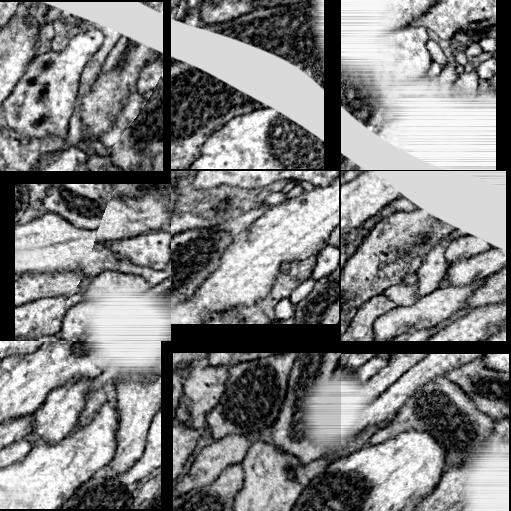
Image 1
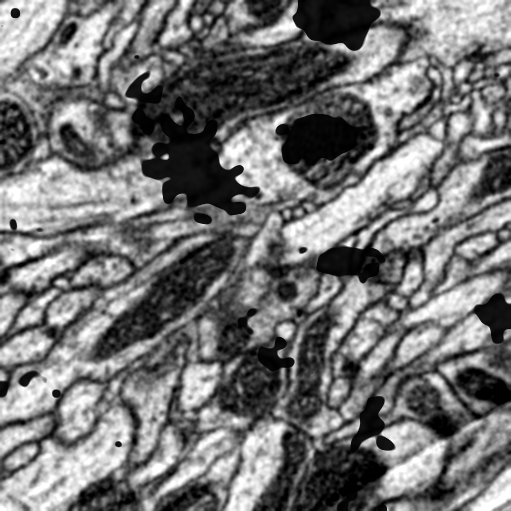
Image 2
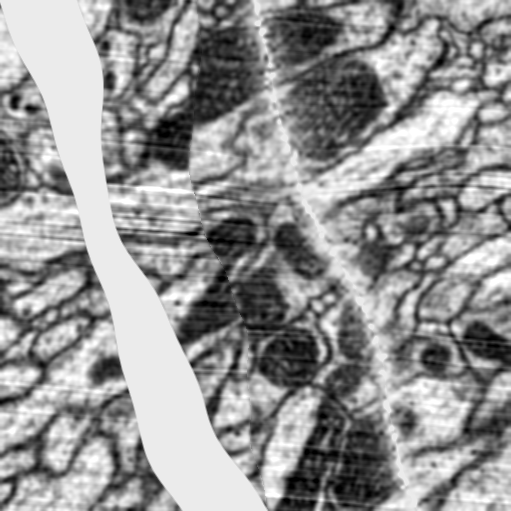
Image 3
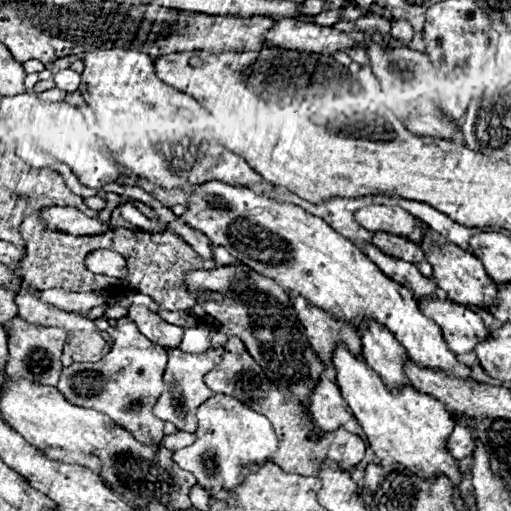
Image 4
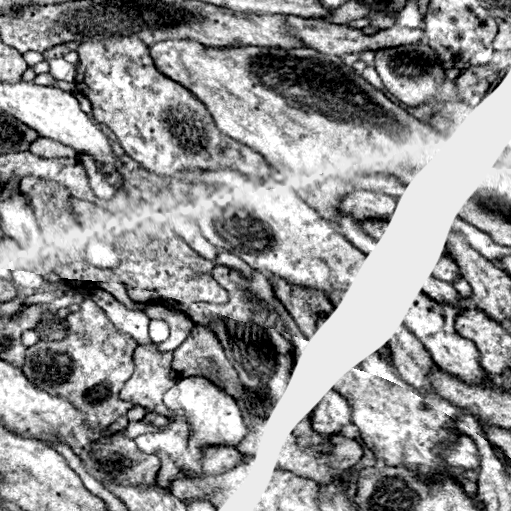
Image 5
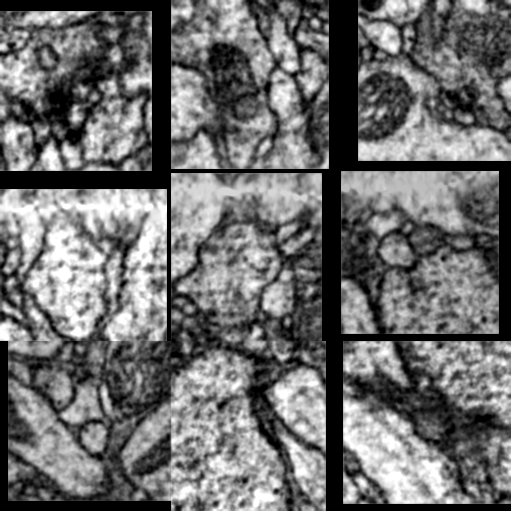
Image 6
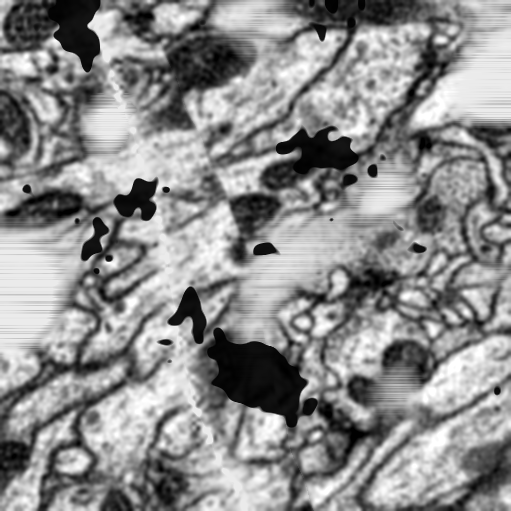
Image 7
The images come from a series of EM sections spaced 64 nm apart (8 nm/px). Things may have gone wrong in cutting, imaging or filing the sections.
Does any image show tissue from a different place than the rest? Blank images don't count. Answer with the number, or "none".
6

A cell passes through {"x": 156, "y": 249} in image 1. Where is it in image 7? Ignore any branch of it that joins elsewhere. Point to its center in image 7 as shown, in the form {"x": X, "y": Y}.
{"x": 345, "y": 111}

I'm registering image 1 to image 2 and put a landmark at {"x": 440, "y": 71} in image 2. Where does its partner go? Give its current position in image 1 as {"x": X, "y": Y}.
{"x": 437, "y": 43}

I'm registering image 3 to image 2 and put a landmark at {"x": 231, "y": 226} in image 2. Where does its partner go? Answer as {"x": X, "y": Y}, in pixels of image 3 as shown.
{"x": 241, "y": 209}

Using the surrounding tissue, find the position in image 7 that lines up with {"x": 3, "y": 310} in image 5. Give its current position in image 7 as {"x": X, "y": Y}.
{"x": 456, "y": 302}

